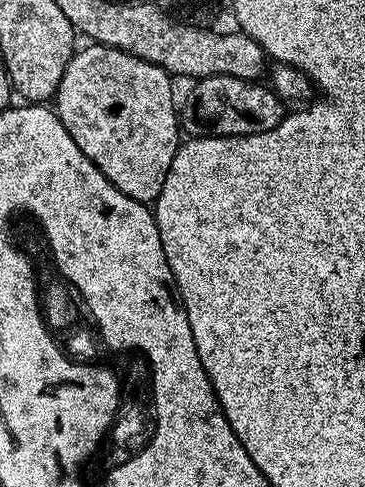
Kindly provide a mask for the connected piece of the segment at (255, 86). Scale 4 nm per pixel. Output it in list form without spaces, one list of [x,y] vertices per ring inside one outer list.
[[[210,75],[195,82],[195,87],[180,111],[180,123],[190,137],[203,135],[255,135],[268,129],[281,127],[282,120],[287,118],[285,102],[273,91],[273,88],[260,81],[246,80],[227,75]]]

